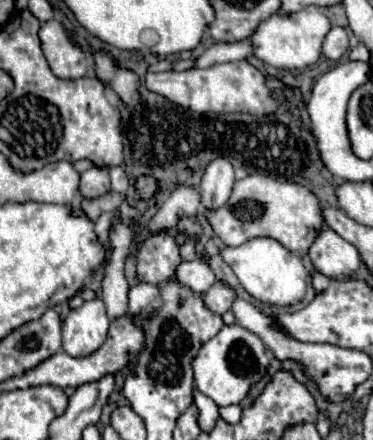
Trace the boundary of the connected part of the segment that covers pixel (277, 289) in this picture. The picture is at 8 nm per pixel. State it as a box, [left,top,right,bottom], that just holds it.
[219,238,309,306]

